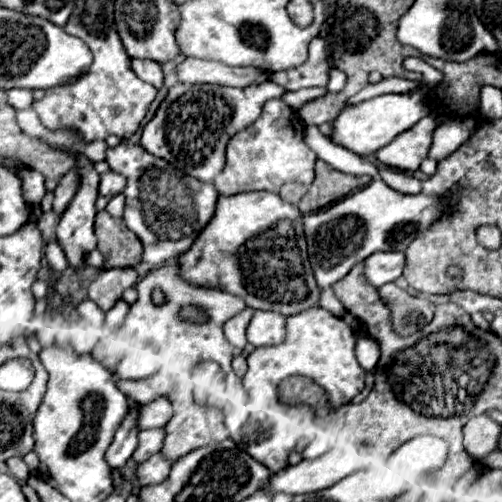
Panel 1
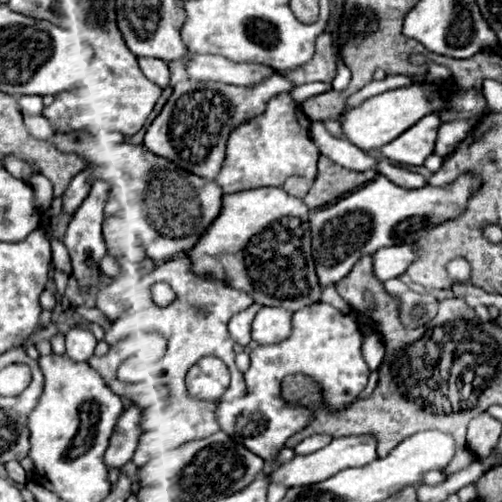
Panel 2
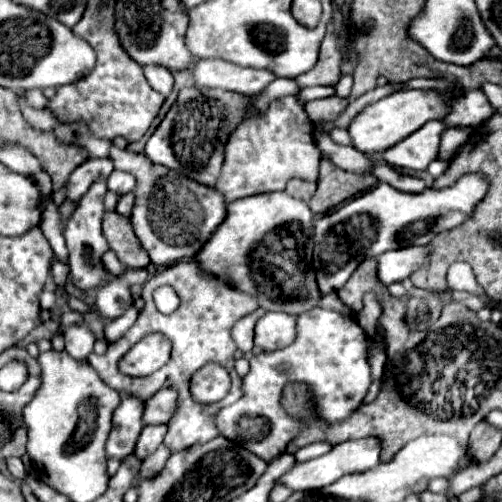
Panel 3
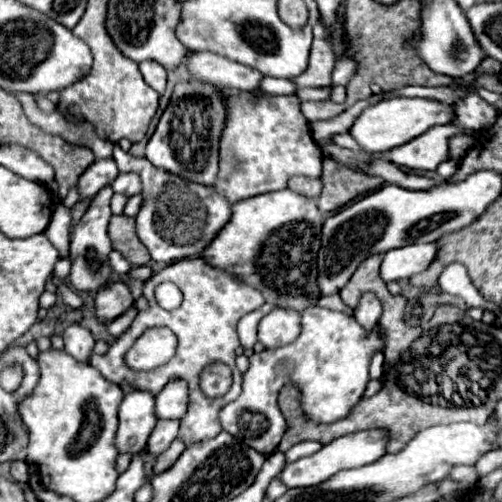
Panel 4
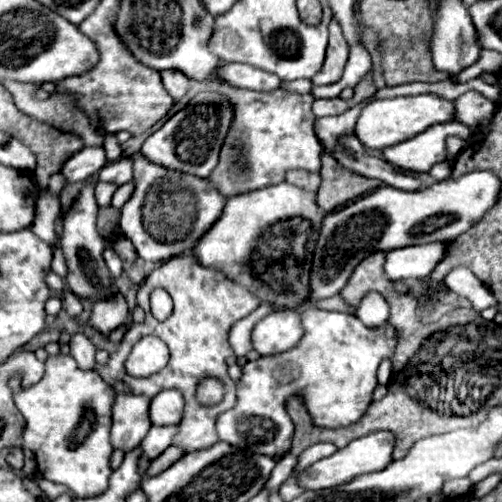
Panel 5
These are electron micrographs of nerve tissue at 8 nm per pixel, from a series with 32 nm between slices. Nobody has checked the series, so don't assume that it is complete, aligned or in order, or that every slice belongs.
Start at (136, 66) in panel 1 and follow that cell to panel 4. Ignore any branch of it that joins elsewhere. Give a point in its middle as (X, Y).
(154, 74)

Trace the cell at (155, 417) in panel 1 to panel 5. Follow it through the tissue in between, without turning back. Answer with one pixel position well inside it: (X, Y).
(168, 409)

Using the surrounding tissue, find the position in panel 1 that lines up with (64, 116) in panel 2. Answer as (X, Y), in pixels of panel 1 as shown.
(57, 110)

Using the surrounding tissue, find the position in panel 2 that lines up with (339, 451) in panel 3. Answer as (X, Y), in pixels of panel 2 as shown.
(338, 446)

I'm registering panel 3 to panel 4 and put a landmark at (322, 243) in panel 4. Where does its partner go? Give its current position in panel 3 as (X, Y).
(317, 244)

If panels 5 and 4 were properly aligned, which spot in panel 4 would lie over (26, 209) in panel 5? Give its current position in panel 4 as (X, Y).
(44, 217)

